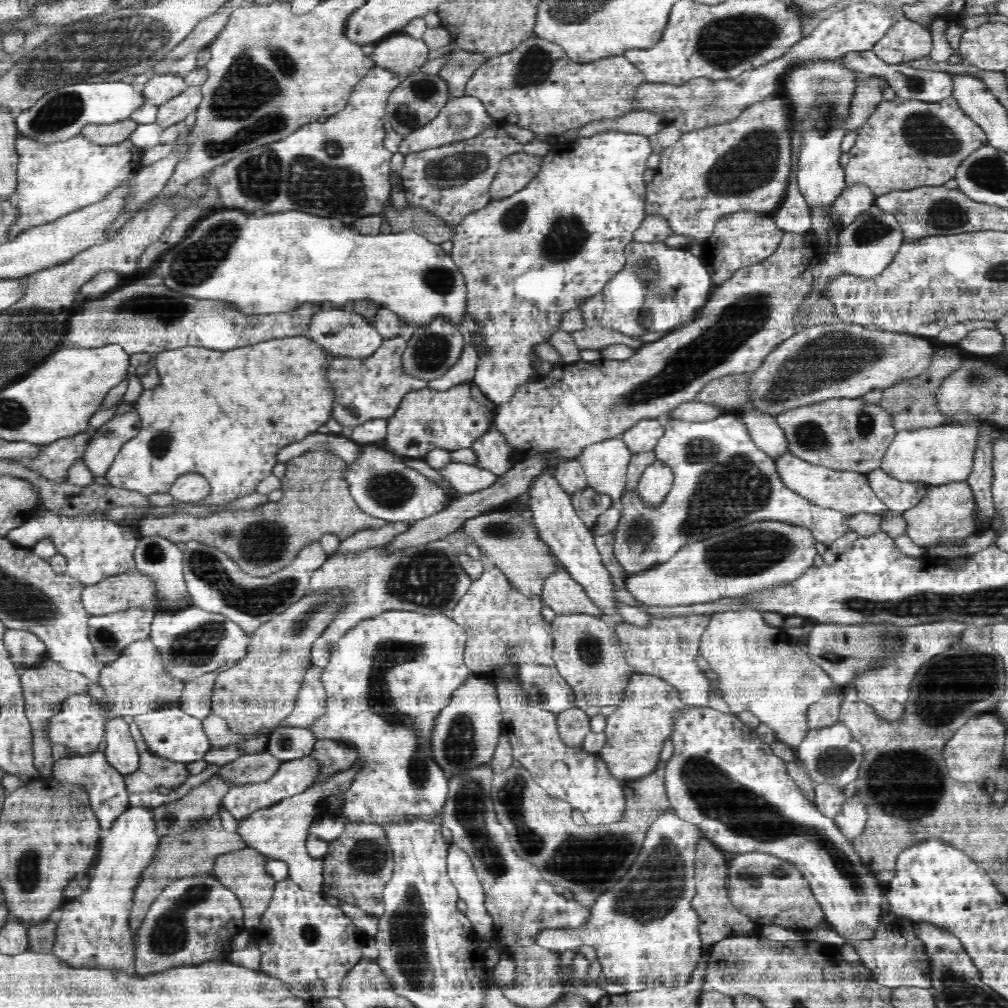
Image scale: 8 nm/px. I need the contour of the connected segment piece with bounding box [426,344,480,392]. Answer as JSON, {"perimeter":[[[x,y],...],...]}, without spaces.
{"perimeter":[[[466,344],[460,360],[444,376],[428,382],[426,388],[433,392],[444,392],[460,384],[470,383],[475,377],[479,359],[475,347]]]}

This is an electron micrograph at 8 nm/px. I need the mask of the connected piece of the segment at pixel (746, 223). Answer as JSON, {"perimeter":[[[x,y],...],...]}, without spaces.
{"perimeter":[[[739,212],[722,219],[717,224],[713,235],[700,242],[702,254],[699,258],[708,267],[713,284],[717,286],[730,278],[736,270],[746,265],[756,264],[764,260],[766,256],[774,254],[782,237],[782,231],[776,227],[772,215],[760,216],[754,213]]]}

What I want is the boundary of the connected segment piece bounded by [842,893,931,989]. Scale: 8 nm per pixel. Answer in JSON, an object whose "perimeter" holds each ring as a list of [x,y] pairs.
{"perimeter":[[[888,894],[881,897],[881,914],[871,938],[854,939],[842,937],[845,944],[852,945],[862,963],[872,972],[875,979],[884,986],[917,986],[931,988],[931,958],[927,953],[926,943],[918,937],[918,923],[902,918],[892,911],[892,905],[888,901]]]}

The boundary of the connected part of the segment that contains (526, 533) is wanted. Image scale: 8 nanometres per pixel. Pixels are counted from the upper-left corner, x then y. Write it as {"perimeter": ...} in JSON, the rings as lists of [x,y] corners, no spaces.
{"perimeter":[[[504,508],[495,509],[470,518],[465,528],[478,544],[495,561],[495,565],[511,580],[513,586],[526,598],[540,597],[544,578],[559,566],[546,543],[537,535],[533,522],[504,513]]]}

